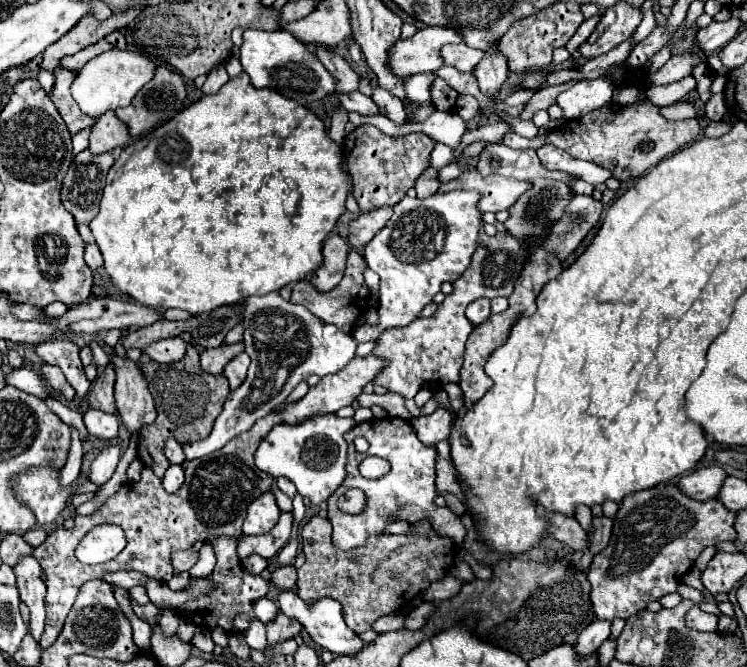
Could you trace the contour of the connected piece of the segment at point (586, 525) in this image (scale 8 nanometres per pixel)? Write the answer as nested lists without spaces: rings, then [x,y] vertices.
[[[578,506],[578,510],[574,510],[574,518],[578,520],[578,524],[588,532],[590,530],[590,522],[592,522],[592,512],[586,506]]]

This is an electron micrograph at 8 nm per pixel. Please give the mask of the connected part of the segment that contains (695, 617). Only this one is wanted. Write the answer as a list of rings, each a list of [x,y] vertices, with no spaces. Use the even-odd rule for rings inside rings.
[[[692,606],[686,612],[686,626],[698,632],[716,632],[718,626],[718,616],[702,612],[698,606]]]

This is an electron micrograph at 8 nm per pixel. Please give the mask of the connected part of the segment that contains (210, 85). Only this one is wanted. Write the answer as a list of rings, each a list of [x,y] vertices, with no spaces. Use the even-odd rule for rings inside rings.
[[[218,66],[218,68],[214,68],[214,70],[208,74],[208,80],[204,82],[202,92],[204,92],[204,94],[216,94],[228,80],[230,80],[230,76],[228,76],[228,72],[224,70],[224,66]]]

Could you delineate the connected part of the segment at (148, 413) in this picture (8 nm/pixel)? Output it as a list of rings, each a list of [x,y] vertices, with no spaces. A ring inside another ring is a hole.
[[[112,352],[112,366],[116,370],[116,408],[124,426],[134,434],[144,424],[152,424],[156,420],[154,400],[136,362],[130,358],[120,358]]]

